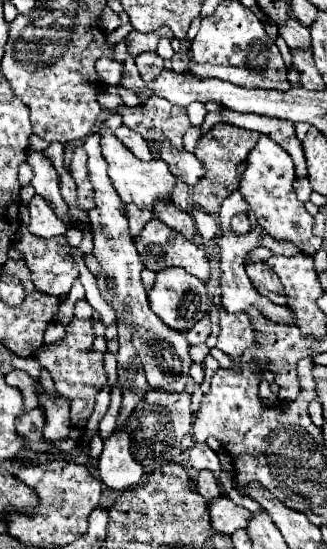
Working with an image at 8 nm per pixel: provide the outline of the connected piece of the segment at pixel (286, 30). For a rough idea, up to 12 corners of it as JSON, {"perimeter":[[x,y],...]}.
{"perimeter":[[292,17],[278,25],[288,47],[310,47],[310,31]]}

